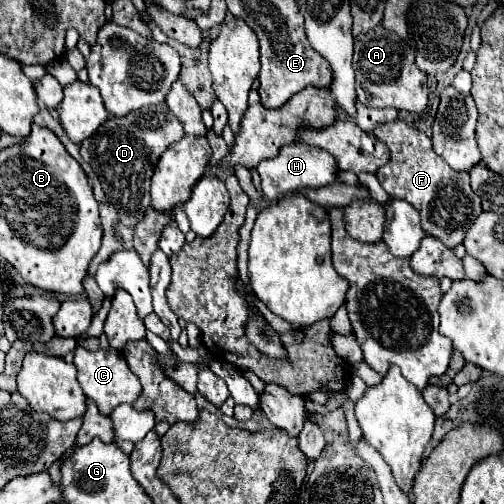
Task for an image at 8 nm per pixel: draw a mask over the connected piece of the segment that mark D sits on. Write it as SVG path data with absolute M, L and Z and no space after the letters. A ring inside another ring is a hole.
M154 105L138 109L126 117L110 117L100 125L100 129L80 143L80 155L90 163L98 175L108 201L118 209L120 221L134 227L144 211L150 207L150 177L162 155L162 151L184 137L184 129L168 105ZM100 149L100 157L96 157Z

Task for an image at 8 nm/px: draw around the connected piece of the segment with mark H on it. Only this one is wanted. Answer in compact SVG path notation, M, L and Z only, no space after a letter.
M290 143L280 149L280 153L274 159L262 161L258 167L258 173L262 177L262 193L268 201L278 201L280 197L294 193L296 189L304 187L320 187L334 183L334 173L336 173L336 163L332 155L328 155L324 149L314 149L304 143Z

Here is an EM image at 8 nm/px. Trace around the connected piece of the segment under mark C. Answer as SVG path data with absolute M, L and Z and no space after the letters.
M76 347L74 365L78 369L78 381L82 385L82 391L90 399L94 399L94 403L98 405L102 415L110 415L114 411L114 407L118 407L122 403L134 403L142 391L140 379L130 371L128 363L124 361L122 351L116 351L116 349L88 351L88 349Z

